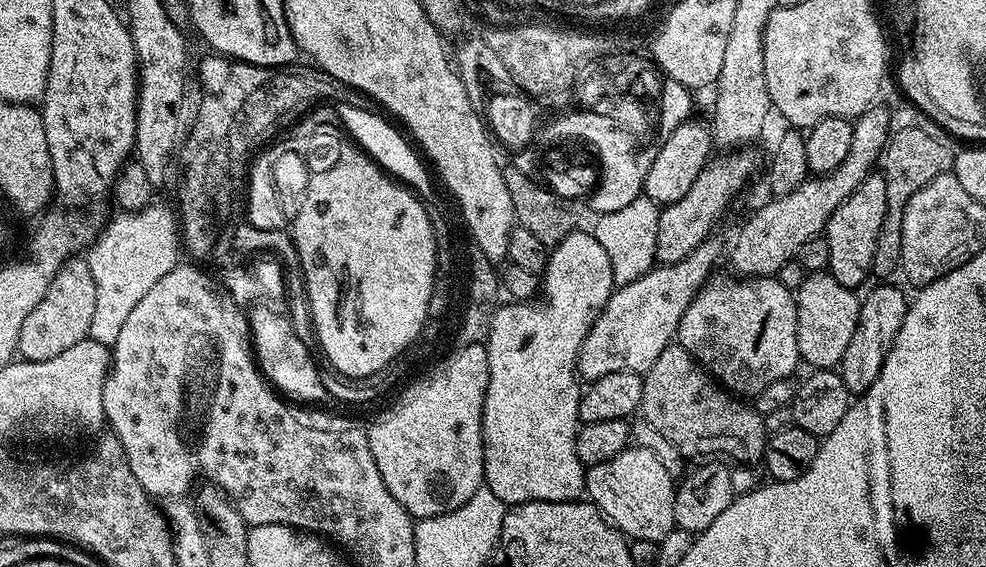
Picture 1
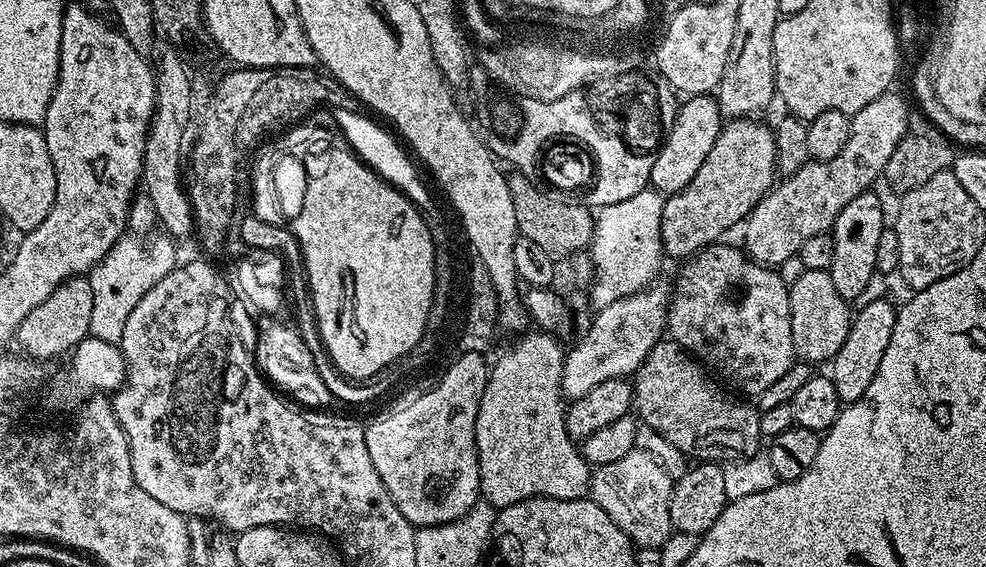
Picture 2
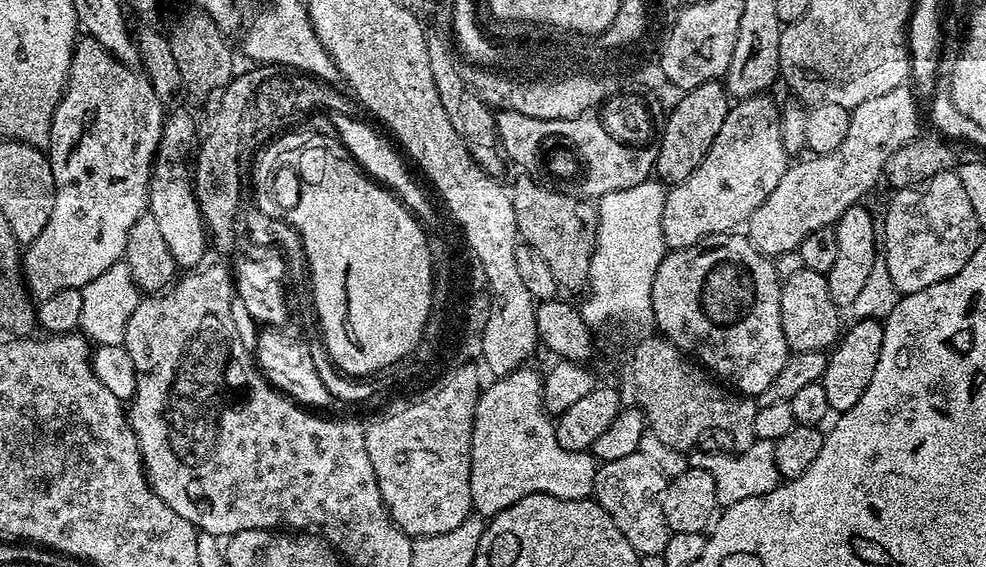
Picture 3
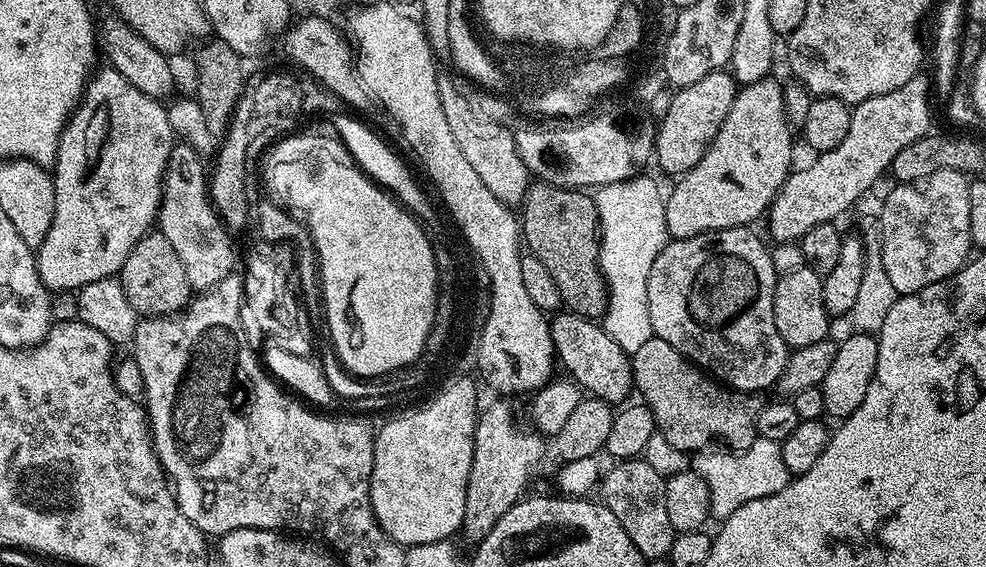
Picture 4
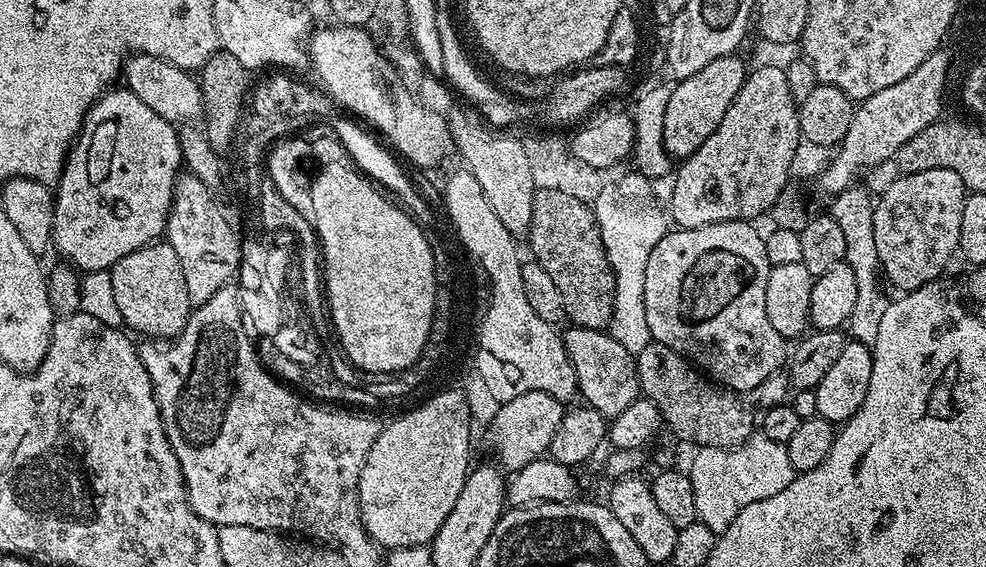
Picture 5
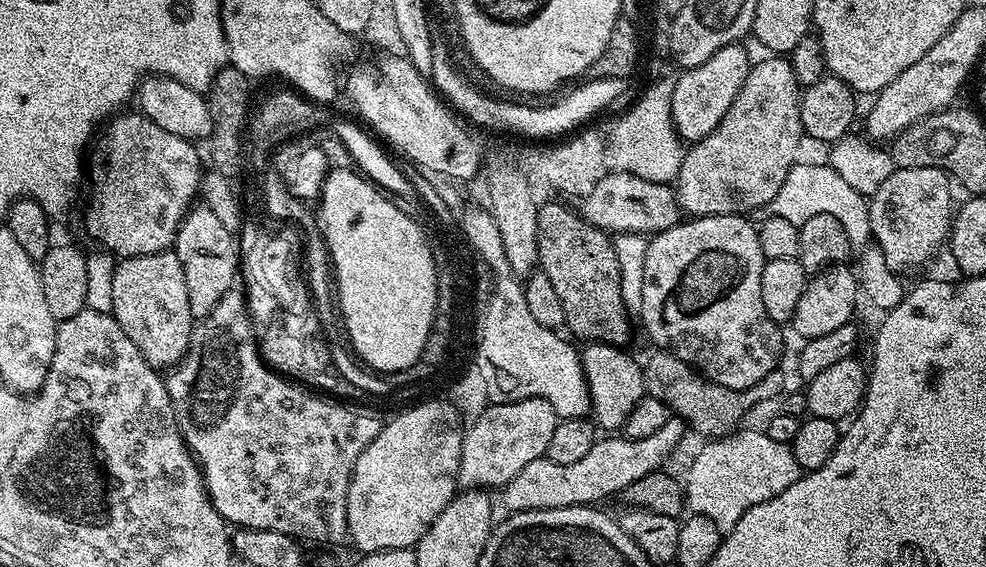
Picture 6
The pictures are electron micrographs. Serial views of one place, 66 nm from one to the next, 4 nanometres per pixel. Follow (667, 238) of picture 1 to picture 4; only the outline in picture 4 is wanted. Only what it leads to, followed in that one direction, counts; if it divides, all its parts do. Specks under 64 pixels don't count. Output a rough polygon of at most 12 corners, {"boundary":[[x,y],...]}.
{"boundary":[[782,84],[743,85],[665,199],[668,235],[755,225],[792,164]]}

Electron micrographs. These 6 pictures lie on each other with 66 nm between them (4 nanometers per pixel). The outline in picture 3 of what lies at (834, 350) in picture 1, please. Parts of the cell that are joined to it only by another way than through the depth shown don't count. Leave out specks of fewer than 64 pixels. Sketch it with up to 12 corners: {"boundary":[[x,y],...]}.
{"boundary":[[798,270],[780,286],[792,352],[831,349],[841,309],[828,277]]}

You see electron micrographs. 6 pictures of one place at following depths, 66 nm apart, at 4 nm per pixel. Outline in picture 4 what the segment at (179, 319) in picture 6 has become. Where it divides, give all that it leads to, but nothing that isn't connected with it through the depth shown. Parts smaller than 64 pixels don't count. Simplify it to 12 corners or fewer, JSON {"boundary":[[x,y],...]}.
{"boundary":[[158,230],[120,267],[128,305],[145,317],[188,307],[182,258]]}

